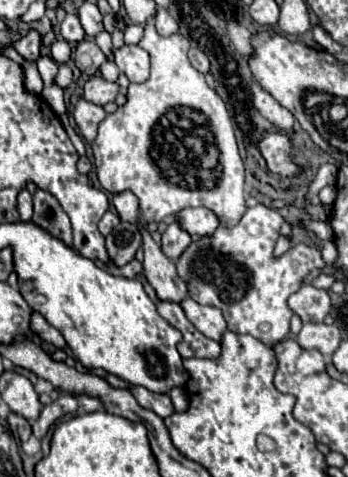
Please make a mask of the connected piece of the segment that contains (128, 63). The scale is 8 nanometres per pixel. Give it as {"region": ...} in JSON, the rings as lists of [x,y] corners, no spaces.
{"region":[[[122,45],[114,51],[114,63],[130,83],[142,83],[150,75],[150,57],[138,45]]]}

